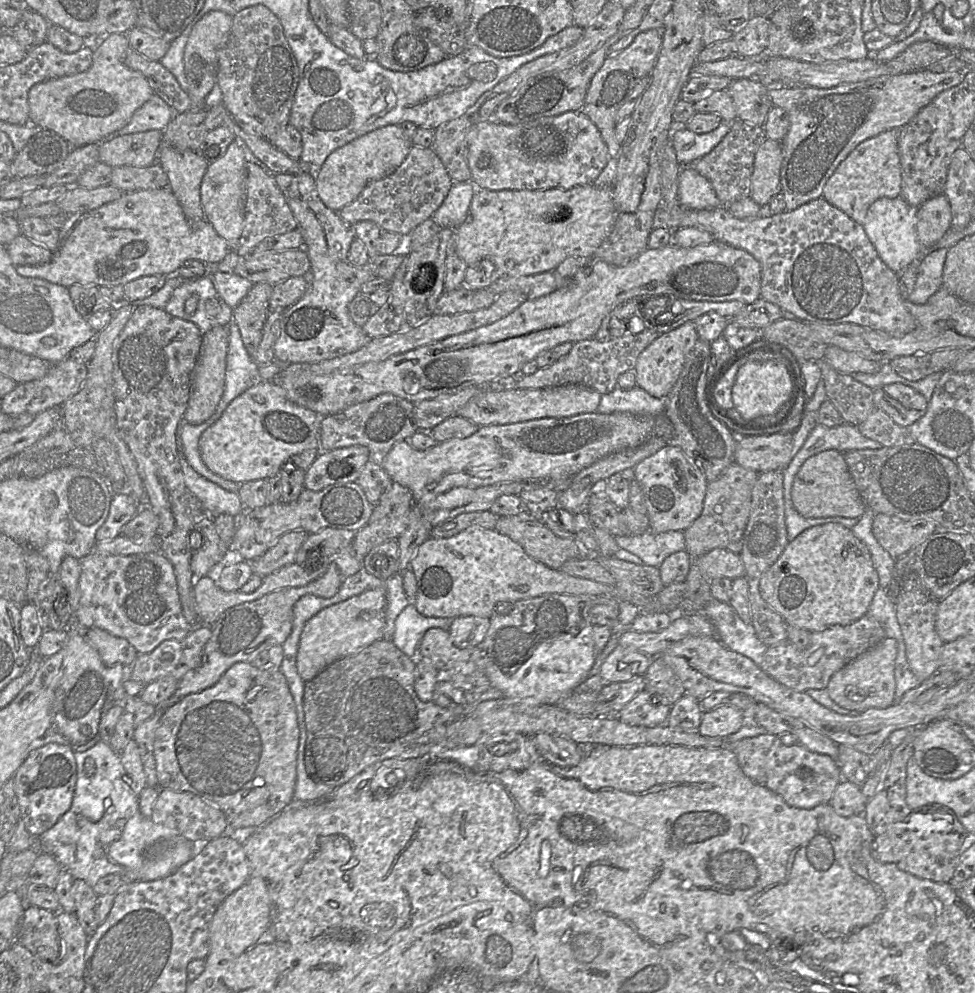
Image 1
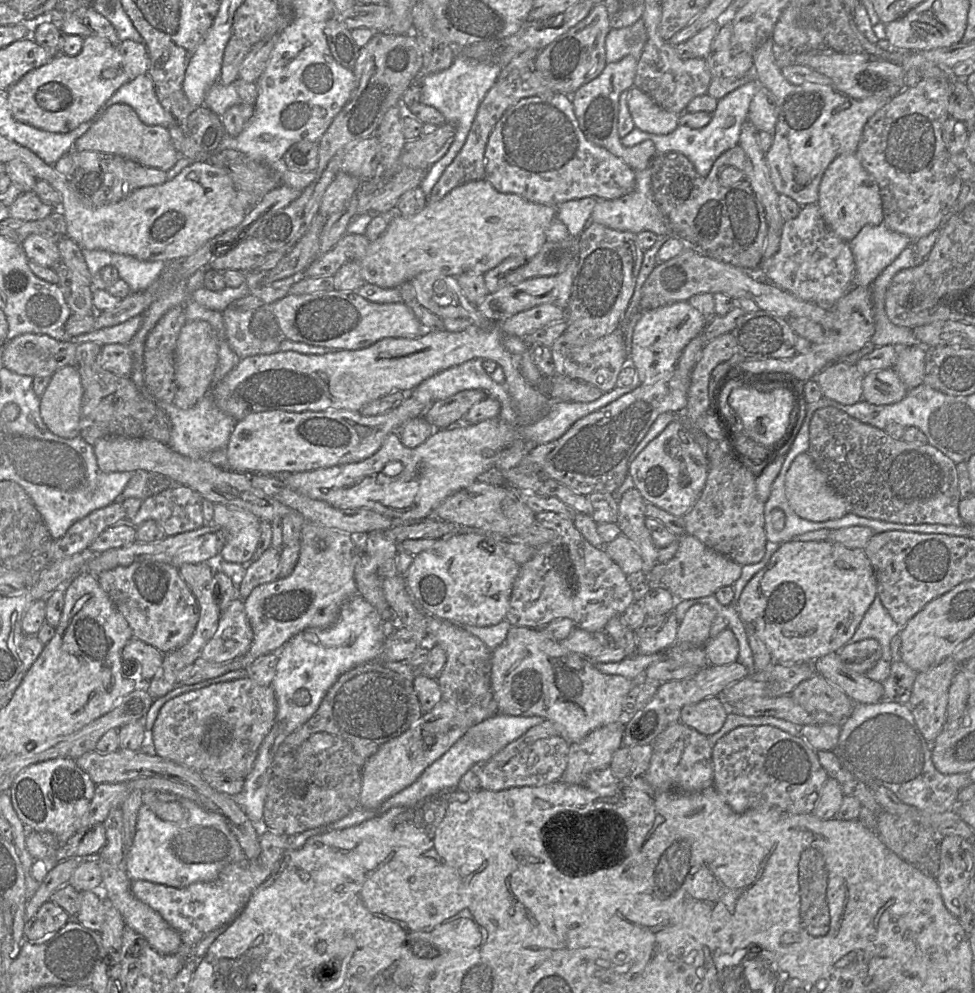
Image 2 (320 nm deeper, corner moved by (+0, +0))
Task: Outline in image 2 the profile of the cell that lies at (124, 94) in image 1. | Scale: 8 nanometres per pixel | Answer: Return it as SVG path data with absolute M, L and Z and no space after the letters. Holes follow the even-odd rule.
M88 36L81 51L74 56L58 53L48 63L26 73L6 92L12 115L20 122L54 133L67 133L93 119L103 105L125 83L130 81L116 46L100 36Z

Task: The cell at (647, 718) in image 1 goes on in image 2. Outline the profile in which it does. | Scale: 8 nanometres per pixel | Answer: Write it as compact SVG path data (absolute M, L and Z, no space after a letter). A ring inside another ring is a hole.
M624 720L600 727L579 742L570 743L567 766L560 781L567 784L584 785L588 775L609 765L614 752L622 746Z

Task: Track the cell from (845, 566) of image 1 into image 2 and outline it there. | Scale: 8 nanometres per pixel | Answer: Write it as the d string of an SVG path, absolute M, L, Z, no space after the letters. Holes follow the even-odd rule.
M791 540L780 544L733 604L747 629L765 643L774 662L813 663L831 652L839 652L849 643L876 595L875 572L863 549L847 548L831 540Z

